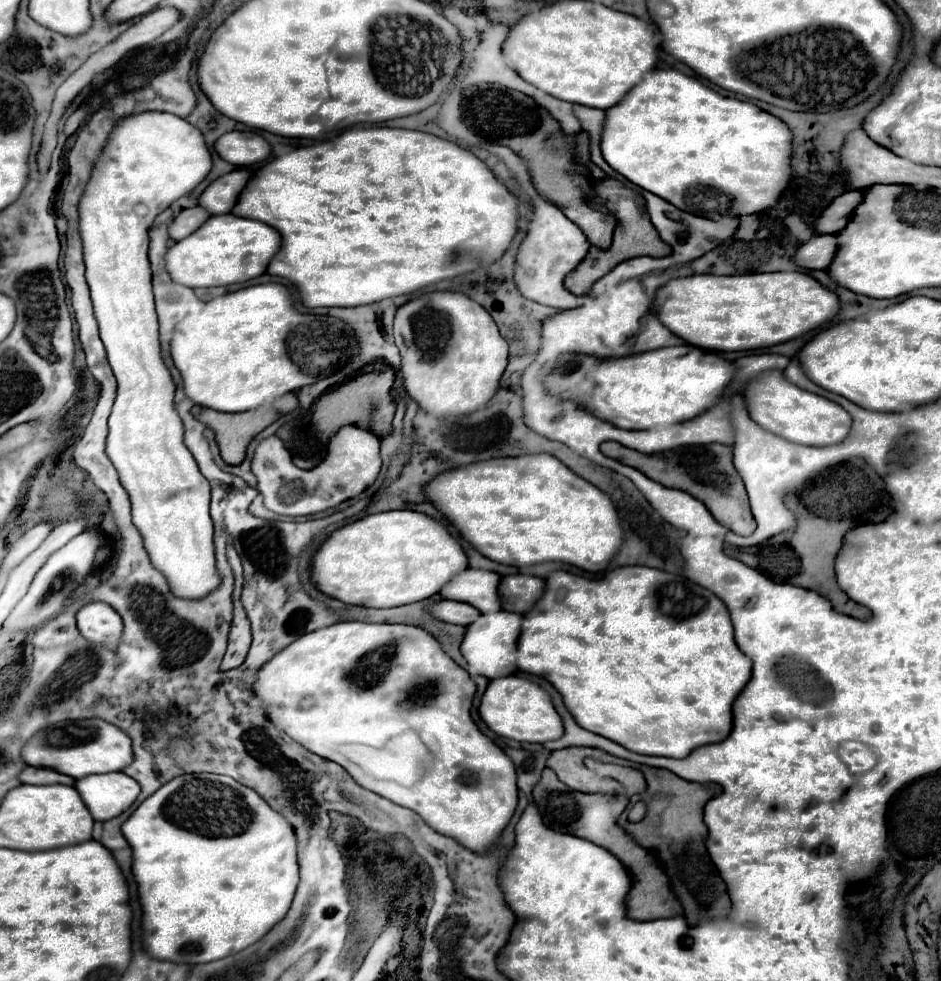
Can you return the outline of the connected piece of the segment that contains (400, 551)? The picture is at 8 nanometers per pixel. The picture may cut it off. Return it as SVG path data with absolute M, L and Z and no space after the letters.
M403 509L365 515L333 531L313 555L311 579L321 593L347 605L399 607L437 595L439 589L463 569L467 569L467 555L463 553L463 547L449 535L449 531L423 513Z

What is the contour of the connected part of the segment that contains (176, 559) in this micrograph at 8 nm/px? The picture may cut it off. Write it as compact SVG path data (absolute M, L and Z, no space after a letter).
M143 111L127 115L113 125L107 143L95 161L91 179L87 181L79 199L79 235L83 241L87 283L91 289L95 317L99 321L101 341L105 343L109 365L119 385L109 417L107 455L119 473L121 485L131 497L133 525L143 535L151 563L167 577L171 591L183 599L205 597L219 585L213 555L213 521L209 517L211 489L209 481L201 475L191 451L183 443L183 423L173 407L175 385L161 359L147 249L149 227L153 225L153 219L175 199L191 193L209 171L211 153L197 127L171 113Z

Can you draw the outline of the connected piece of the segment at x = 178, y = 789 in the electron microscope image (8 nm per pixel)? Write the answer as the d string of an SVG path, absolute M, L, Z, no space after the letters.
M189 773L175 777L167 785L163 785L159 791L155 791L151 797L147 797L123 823L121 827L123 837L133 849L133 877L139 887L139 903L143 909L141 917L141 941L143 949L149 957L155 957L159 961L171 961L171 963L185 963L185 965L197 965L197 963L209 963L223 959L227 955L235 955L243 951L245 947L257 943L273 925L277 925L285 913L291 907L297 883L299 883L299 867L297 867L297 841L291 825L285 821L283 815L273 811L253 789L237 783L235 779L227 775L213 775L213 773Z

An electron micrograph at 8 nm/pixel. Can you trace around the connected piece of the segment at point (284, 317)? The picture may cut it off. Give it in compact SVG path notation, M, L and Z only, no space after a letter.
M281 283L253 285L207 301L199 313L191 313L175 325L169 345L171 359L183 377L185 395L195 405L225 413L241 413L271 405L281 395L331 375L341 353L357 353L357 341L347 323L335 317L297 313L289 291Z

